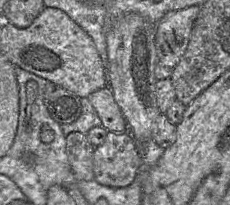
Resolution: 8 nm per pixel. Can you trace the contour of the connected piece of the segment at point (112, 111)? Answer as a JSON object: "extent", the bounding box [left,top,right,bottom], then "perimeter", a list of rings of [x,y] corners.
{"extent":[88,86,128,132],"perimeter":[[[109,86],[91,93],[88,99],[96,110],[105,129],[113,132],[128,131],[124,115],[116,103]]]}

